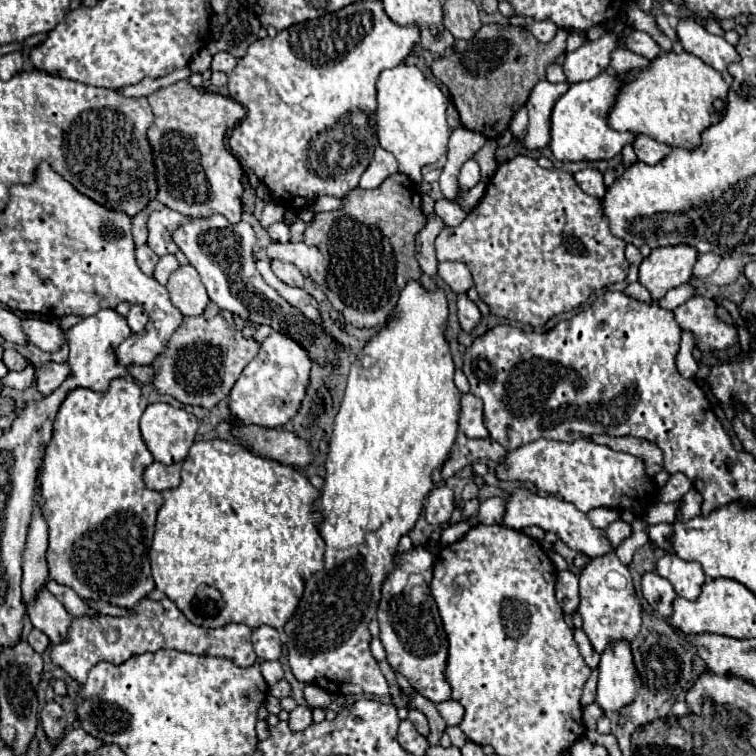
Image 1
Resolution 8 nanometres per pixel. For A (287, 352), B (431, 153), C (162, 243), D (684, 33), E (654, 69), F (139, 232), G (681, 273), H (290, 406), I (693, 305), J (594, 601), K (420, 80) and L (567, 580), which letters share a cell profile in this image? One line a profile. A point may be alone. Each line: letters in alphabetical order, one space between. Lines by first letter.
A H
B K
C
D
E
F
G
I
J
L

